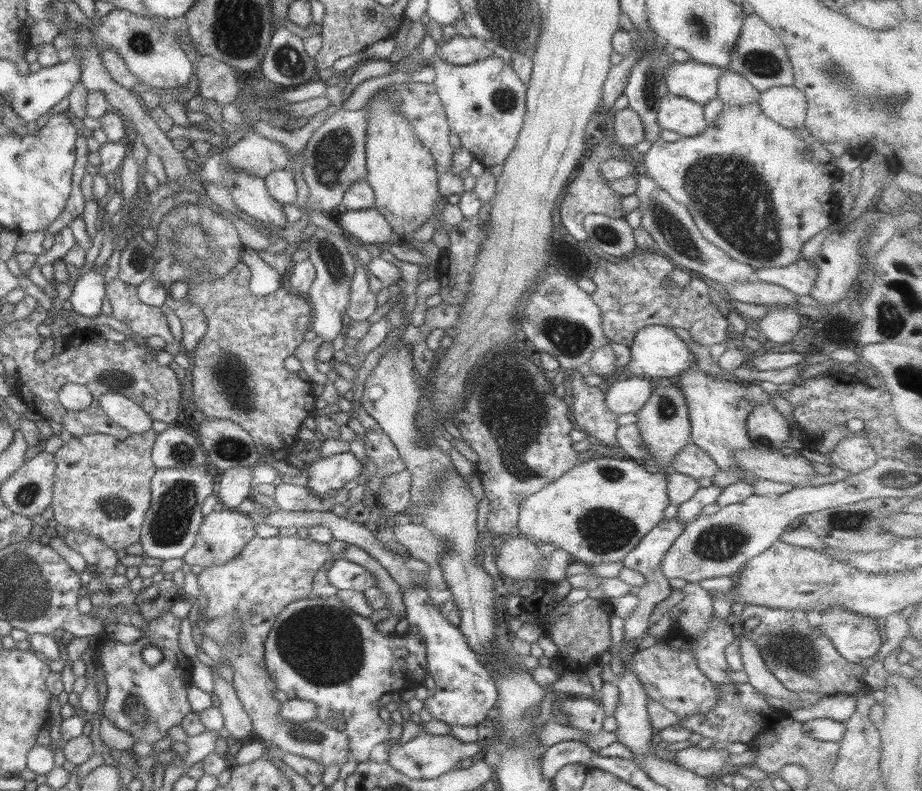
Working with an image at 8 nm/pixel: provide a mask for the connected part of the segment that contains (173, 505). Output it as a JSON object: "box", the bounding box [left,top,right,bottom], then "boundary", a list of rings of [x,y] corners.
{"box":[139,466,213,560],"boundary":[[[205,466],[163,468],[150,480],[150,505],[145,511],[139,532],[139,544],[149,558],[169,560],[182,558],[195,543],[195,535],[203,515],[201,505],[211,494],[213,482]]]}

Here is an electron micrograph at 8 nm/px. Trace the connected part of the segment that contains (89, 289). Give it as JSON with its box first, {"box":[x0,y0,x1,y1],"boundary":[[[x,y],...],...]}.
{"box":[68,267,104,318],"boundary":[[[95,267],[79,277],[68,298],[71,309],[75,314],[95,318],[100,312],[101,303],[104,300],[104,276],[96,271]]]}

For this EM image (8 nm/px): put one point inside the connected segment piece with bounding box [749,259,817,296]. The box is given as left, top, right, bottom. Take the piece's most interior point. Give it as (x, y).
(797, 278)

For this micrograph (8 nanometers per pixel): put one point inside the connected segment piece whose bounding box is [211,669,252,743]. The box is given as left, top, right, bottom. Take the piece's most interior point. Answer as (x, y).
(235, 720)

